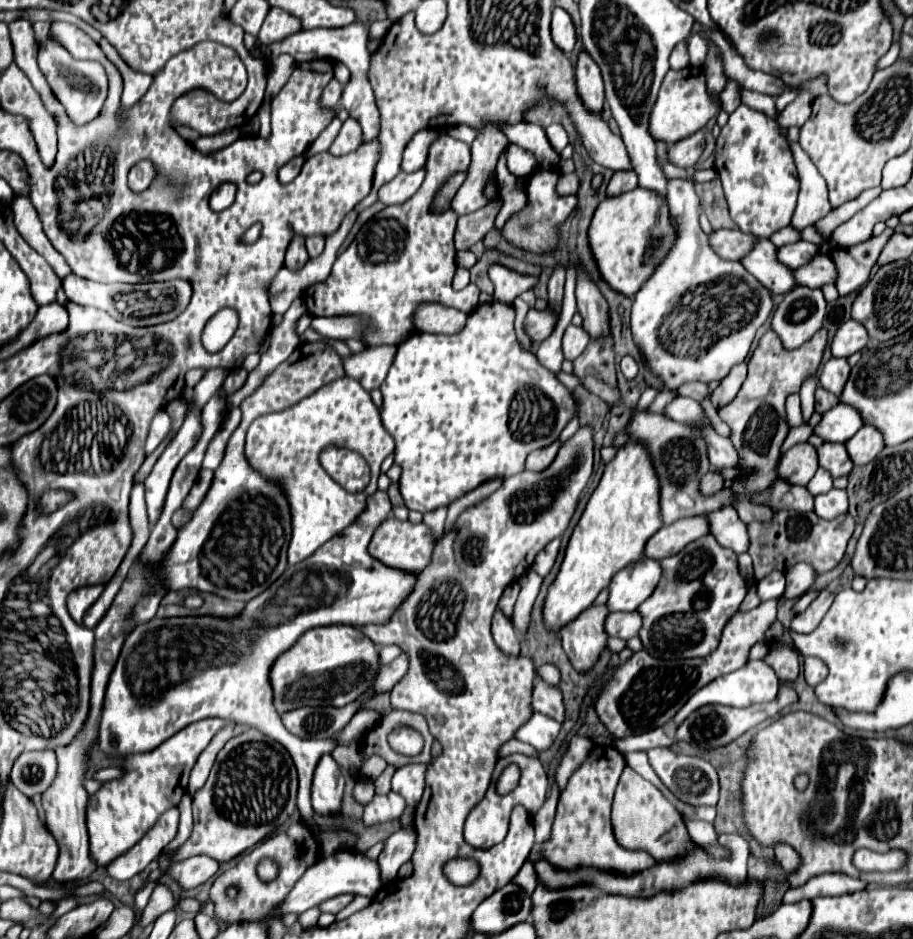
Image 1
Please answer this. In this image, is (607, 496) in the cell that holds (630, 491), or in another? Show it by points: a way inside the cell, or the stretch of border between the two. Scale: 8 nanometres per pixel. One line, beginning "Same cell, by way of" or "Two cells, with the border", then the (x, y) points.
Same cell, by way of (615, 483)

